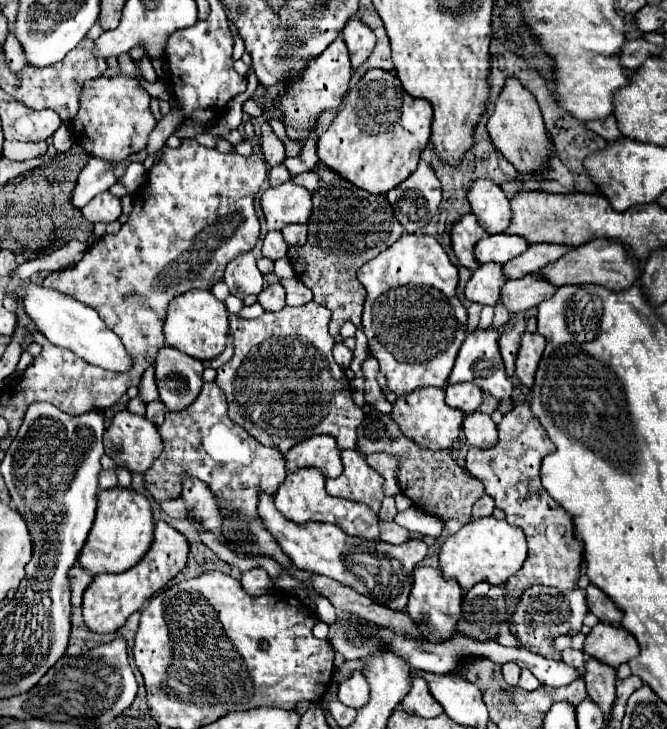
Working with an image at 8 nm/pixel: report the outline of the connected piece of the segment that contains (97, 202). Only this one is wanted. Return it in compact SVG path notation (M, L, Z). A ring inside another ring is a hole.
M105 191L105 193L95 195L81 209L81 213L91 223L111 223L111 221L117 221L121 215L121 201L119 201L119 197Z

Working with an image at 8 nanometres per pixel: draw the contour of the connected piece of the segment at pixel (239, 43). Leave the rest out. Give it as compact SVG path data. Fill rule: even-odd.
M228 20L228 21L229 21L230 30L235 39L234 46L233 46L232 59L233 59L233 61L236 61L236 60L240 59L242 57L242 55L244 54L245 46L244 46L243 40L239 36L238 30L235 27L235 25L233 24L233 22L230 20Z

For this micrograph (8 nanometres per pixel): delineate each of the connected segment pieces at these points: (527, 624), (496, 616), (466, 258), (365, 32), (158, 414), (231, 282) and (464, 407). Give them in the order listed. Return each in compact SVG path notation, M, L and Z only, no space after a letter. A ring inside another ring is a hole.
M535 585L527 589L521 597L519 603L515 605L513 617L517 621L515 637L529 647L531 651L549 657L551 655L551 637L557 635L567 635L567 633L579 633L583 627L583 619L589 613L587 603L585 603L585 591L583 589L573 589L569 593L559 593L553 587L543 587Z
M481 581L463 593L463 615L457 623L457 633L485 643L497 639L497 625L507 619L509 613L503 589Z
M471 213L461 215L461 219L457 219L457 223L453 223L453 231L451 231L453 251L455 251L457 259L459 259L459 263L465 265L471 271L475 271L479 267L479 263L473 257L473 247L485 235L487 235L485 229L479 227L477 219Z
M349 19L349 23L343 29L343 39L347 43L353 69L361 67L375 47L373 31L369 31L369 27L365 27L365 23L361 23L359 19Z
M153 401L153 403L147 405L145 417L147 417L149 421L153 421L157 427L163 423L163 415L165 415L165 405L163 405L161 401Z
M247 251L247 255L237 255L233 261L229 261L223 281L239 299L251 293L259 295L263 289L263 275L257 269L257 259L253 257L253 253Z
M457 383L457 385L447 385L447 395L445 403L449 407L461 409L463 413L477 411L483 401L483 391L473 385L473 383Z

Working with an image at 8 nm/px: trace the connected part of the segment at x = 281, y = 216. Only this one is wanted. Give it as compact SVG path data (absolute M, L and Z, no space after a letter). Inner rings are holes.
M287 181L277 187L269 187L261 195L261 209L267 229L281 231L289 223L307 223L311 215L311 193L305 187Z

